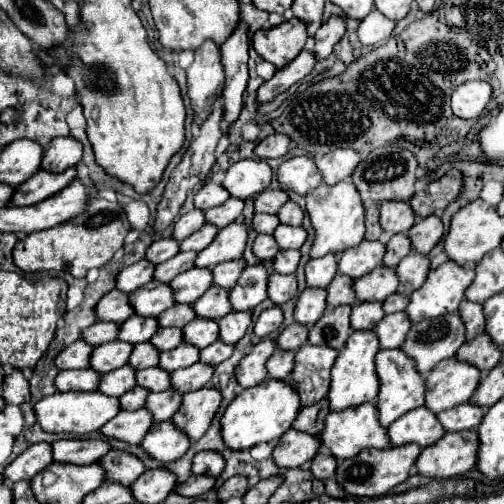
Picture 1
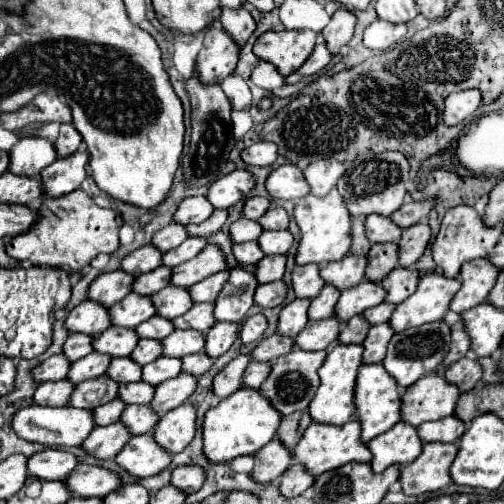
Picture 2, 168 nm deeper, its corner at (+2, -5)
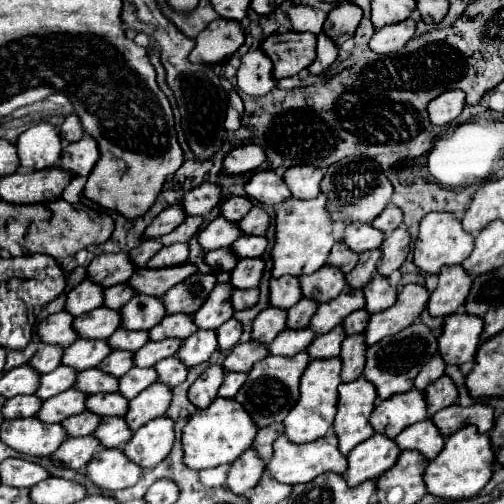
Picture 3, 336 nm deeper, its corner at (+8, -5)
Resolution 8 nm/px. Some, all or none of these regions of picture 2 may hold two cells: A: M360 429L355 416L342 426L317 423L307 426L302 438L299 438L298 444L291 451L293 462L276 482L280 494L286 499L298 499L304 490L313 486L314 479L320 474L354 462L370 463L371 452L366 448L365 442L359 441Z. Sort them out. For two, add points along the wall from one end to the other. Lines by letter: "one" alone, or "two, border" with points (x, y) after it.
A: two, border (293, 461), (295, 460), (305, 472), (315, 478)

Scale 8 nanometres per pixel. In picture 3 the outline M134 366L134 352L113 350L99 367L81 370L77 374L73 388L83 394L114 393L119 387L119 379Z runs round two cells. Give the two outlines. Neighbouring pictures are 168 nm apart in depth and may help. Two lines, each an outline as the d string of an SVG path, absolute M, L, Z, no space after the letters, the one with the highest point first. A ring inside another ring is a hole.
M113 350L112 354L100 362L99 370L112 374L112 376L120 379L120 377L124 376L133 366L134 352L128 350Z
M94 367L89 370L81 370L77 374L76 384L73 388L83 394L114 393L119 387L119 378L112 376Z

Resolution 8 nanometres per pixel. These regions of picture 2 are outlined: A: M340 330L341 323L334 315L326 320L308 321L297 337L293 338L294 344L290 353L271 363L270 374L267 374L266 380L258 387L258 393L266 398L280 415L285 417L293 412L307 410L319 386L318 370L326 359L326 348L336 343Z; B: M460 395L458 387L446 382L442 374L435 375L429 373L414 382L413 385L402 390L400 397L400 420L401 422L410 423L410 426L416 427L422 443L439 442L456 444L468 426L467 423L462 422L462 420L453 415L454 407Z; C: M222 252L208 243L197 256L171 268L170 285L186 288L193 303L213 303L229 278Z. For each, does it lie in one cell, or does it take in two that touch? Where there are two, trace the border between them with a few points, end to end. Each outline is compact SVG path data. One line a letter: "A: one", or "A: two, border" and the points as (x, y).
A: two, border (293, 347), (297, 346), (306, 351), (325, 351)
B: two, border (452, 415), (450, 414), (435, 420), (422, 421), (416, 427)
C: two, border (227, 270), (222, 269), (211, 273), (204, 279), (194, 282), (187, 289)

